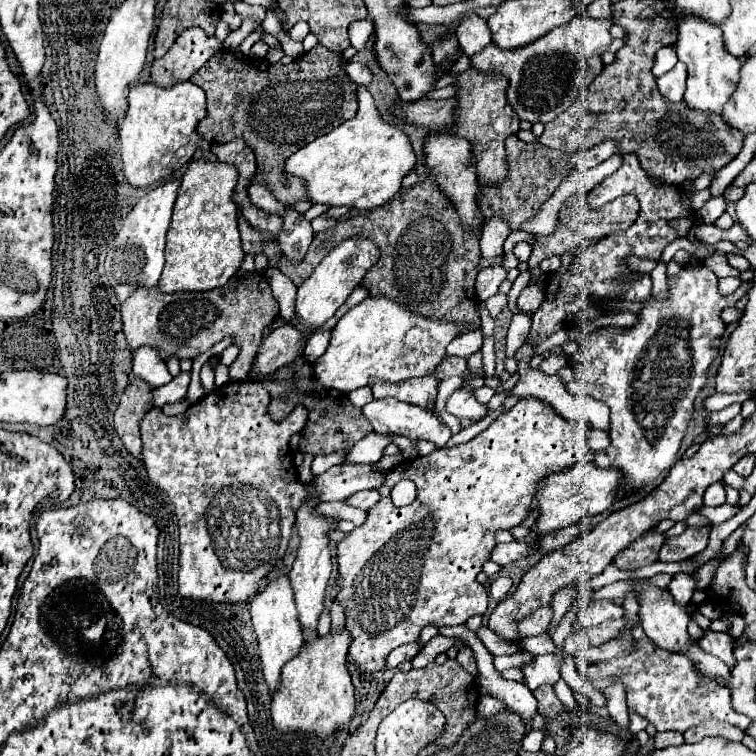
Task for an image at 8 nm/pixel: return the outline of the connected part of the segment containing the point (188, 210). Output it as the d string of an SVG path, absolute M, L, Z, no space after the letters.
M193 160L181 180L179 196L173 208L173 220L167 232L167 246L165 246L165 268L159 280L159 288L163 292L203 292L213 290L219 286L225 286L229 278L239 270L239 264L243 262L243 250L241 250L241 238L237 228L237 204L233 202L233 192L237 186L239 172L231 164L221 162L205 162L205 160Z

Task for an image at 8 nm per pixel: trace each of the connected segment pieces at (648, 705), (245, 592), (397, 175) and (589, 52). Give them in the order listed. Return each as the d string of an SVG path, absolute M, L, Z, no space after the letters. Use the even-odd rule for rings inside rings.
M639 624L631 630L631 634L637 640L637 648L629 656L615 658L609 662L599 662L589 668L587 678L591 678L597 690L603 692L607 686L621 682L627 692L629 708L645 716L659 732L665 732L665 730L685 732L691 726L697 726L699 722L703 722L705 718L723 720L739 726L741 730L749 726L751 720L745 714L735 714L735 710L731 710L731 690L727 690L727 684L719 684L717 680L699 682L687 658L679 654L667 654L667 650L659 650L643 634Z
M239 380L239 382L227 382L221 388L215 388L213 392L205 394L199 402L191 404L183 414L179 416L165 416L161 408L151 408L143 420L141 420L141 440L143 440L143 462L147 468L149 478L173 500L175 504L175 514L179 522L179 594L185 598L201 598L201 600L213 600L213 602L243 602L253 598L253 594L259 592L261 580L273 570L273 562L281 560L289 538L291 538L291 528L295 524L295 510L303 502L305 496L305 486L297 482L297 468L293 464L293 454L289 448L289 440L293 434L301 432L303 426L307 424L307 408L303 404L297 404L291 412L289 418L283 422L273 422L271 416L267 414L267 404L271 402L271 394L263 388L261 382L255 380ZM249 528L267 528L267 538L247 538L247 536L237 536L239 532L245 532Z
M359 86L357 96L359 110L351 120L303 146L285 164L285 170L309 188L313 204L325 202L331 206L355 206L359 210L379 208L401 190L401 180L415 166L417 156L409 136L399 126L381 118L365 86Z
M577 14L571 22L547 32L543 38L531 42L531 46L521 46L519 50L499 50L499 46L491 42L481 52L471 56L471 64L477 70L503 74L509 78L507 102L521 120L547 124L567 110L579 92L585 92L603 70L601 52L605 52L613 40L609 34L611 26L613 16L591 18L587 14Z

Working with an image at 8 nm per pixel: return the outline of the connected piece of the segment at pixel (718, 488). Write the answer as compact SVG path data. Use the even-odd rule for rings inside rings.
M715 482L715 484L711 484L711 486L705 490L703 504L705 504L705 506L721 506L721 504L725 504L723 482Z

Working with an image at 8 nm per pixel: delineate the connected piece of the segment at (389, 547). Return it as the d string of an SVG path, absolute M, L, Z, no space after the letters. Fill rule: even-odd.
M521 398L467 444L439 448L429 456L397 464L385 476L385 484L379 488L381 500L367 512L365 524L337 544L339 574L343 578L337 602L345 608L345 626L353 634L353 644L349 648L351 660L363 672L379 672L385 668L389 652L417 640L425 624L457 626L465 624L465 620L475 614L485 614L489 594L475 578L483 564L489 562L491 550L495 548L495 532L519 526L529 516L539 484L547 476L589 458L587 426L579 428L561 418L549 404L537 398ZM403 478L417 482L417 498L409 506L397 508L389 494Z

